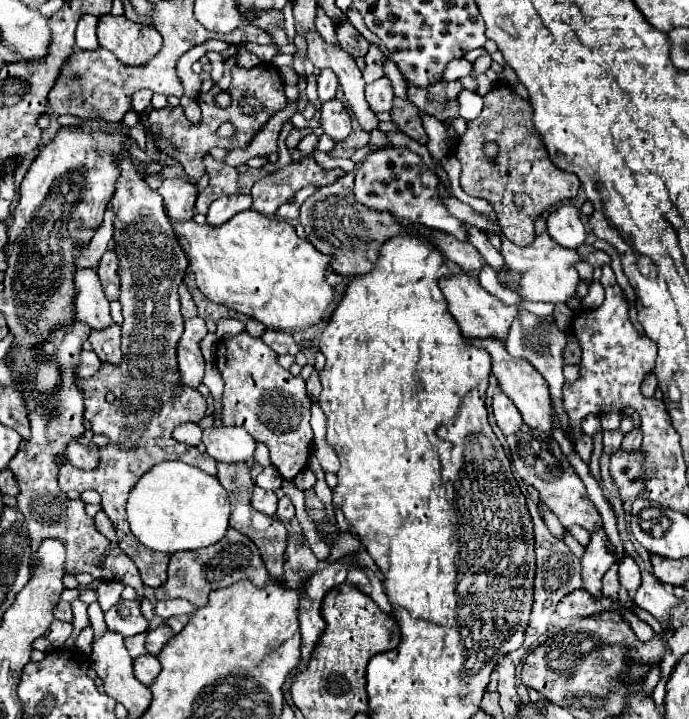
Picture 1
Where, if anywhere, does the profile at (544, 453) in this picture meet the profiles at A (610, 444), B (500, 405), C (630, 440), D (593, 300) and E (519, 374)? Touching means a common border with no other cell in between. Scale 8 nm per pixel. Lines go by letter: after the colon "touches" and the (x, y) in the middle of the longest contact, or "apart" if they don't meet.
A: apart
B: touches (515, 431)
C: apart
D: apart
E: touches (537, 429)

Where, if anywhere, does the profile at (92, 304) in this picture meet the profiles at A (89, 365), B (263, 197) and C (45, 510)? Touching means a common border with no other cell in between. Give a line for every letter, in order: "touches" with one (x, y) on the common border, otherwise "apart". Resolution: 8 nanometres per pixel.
A: apart
B: apart
C: touches (83, 323)

